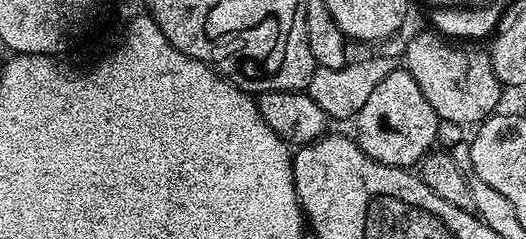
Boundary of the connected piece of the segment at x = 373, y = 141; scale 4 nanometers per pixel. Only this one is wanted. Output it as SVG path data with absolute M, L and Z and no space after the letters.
M398 67L390 68L375 91L371 91L367 103L363 103L363 107L357 112L355 124L355 140L367 156L384 165L409 169L416 166L436 146L433 144L437 141L439 118L431 103L427 103L423 91L419 91L419 83L415 83L409 70Z

